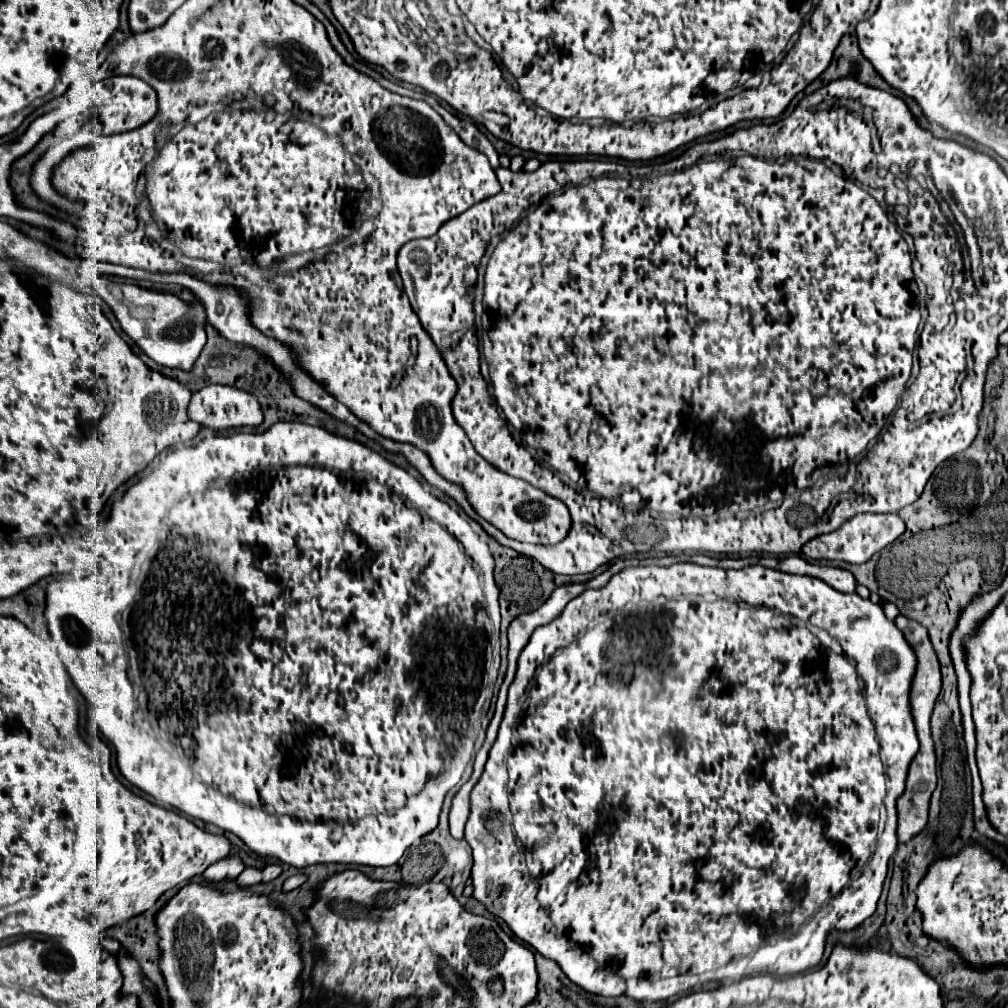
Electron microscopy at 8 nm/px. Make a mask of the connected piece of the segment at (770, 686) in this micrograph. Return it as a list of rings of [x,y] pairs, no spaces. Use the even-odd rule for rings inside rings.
[[[684,562],[684,564],[672,564],[672,566],[668,566],[668,568],[660,568],[660,566],[646,566],[646,568],[626,568],[626,570],[622,570],[622,572],[618,572],[618,574],[616,574],[616,576],[612,576],[612,580],[610,580],[610,582],[608,582],[608,584],[606,584],[606,586],[604,586],[604,588],[598,588],[598,590],[586,590],[586,592],[582,592],[582,594],[580,594],[580,596],[578,596],[578,598],[574,598],[574,600],[572,600],[572,602],[570,602],[570,604],[568,604],[568,606],[566,606],[566,608],[564,608],[564,612],[562,612],[562,614],[560,614],[560,616],[558,616],[558,618],[556,618],[556,620],[552,620],[552,622],[550,622],[550,624],[546,624],[546,626],[540,626],[540,628],[536,628],[536,630],[534,630],[534,632],[532,632],[532,636],[530,636],[530,640],[528,640],[528,644],[526,644],[526,648],[524,648],[524,652],[522,652],[522,654],[520,654],[520,658],[518,658],[518,664],[517,664],[517,671],[516,671],[516,675],[515,675],[515,680],[514,680],[514,681],[513,681],[513,683],[512,683],[512,684],[511,684],[511,686],[510,686],[510,687],[509,687],[509,690],[508,690],[508,697],[507,697],[507,703],[506,703],[506,707],[505,707],[505,711],[504,711],[504,716],[503,716],[503,719],[502,719],[502,722],[501,722],[501,724],[500,724],[500,727],[499,727],[499,730],[498,730],[498,735],[497,735],[497,738],[496,738],[496,741],[495,741],[495,743],[494,743],[494,744],[493,744],[493,746],[492,746],[492,748],[491,748],[491,750],[490,750],[490,752],[489,752],[489,755],[488,755],[488,762],[486,762],[486,768],[484,768],[484,774],[482,774],[482,780],[480,780],[480,782],[478,782],[478,784],[476,784],[476,794],[474,794],[474,800],[472,800],[472,810],[470,810],[470,818],[468,818],[468,824],[466,824],[466,840],[468,840],[468,844],[470,844],[470,846],[472,846],[472,852],[474,852],[474,868],[472,868],[472,884],[474,884],[474,898],[476,898],[476,900],[480,900],[480,902],[482,902],[482,904],[484,904],[484,906],[486,906],[486,908],[488,908],[488,910],[490,910],[490,912],[492,912],[492,914],[496,914],[496,916],[498,916],[498,918],[502,918],[502,920],[504,920],[504,922],[506,922],[506,924],[508,924],[508,926],[510,926],[510,930],[512,930],[512,932],[514,932],[514,934],[516,934],[516,936],[518,936],[518,938],[520,938],[520,940],[524,940],[524,942],[526,942],[526,944],[530,944],[530,946],[532,946],[532,948],[534,948],[534,950],[536,950],[536,952],[540,952],[540,954],[542,954],[542,956],[546,956],[546,958],[550,958],[550,960],[554,960],[554,962],[558,962],[558,966],[560,966],[560,968],[562,968],[562,970],[564,970],[564,974],[566,974],[566,976],[568,976],[568,978],[570,978],[570,980],[572,980],[572,982],[574,982],[574,984],[578,984],[578,986],[580,986],[580,988],[584,988],[584,990],[586,990],[586,992],[592,992],[592,994],[600,994],[600,996],[630,996],[630,998],[634,998],[634,1000],[642,1000],[642,998],[646,998],[646,1000],[668,1000],[668,998],[670,998],[670,996],[674,996],[674,994],[684,994],[684,993],[687,993],[687,992],[689,992],[689,991],[692,991],[692,990],[693,990],[693,989],[694,989],[694,988],[696,988],[696,987],[698,987],[698,985],[699,985],[699,986],[700,986],[700,985],[702,985],[702,984],[704,984],[704,983],[706,983],[706,982],[709,982],[709,981],[714,981],[714,980],[730,980],[730,978],[736,978],[736,980],[740,980],[740,978],[742,978],[742,976],[748,976],[748,974],[752,974],[752,972],[770,972],[770,974],[772,974],[772,972],[774,972],[774,974],[778,974],[778,976],[788,976],[788,974],[798,974],[798,972],[804,972],[804,970],[808,970],[808,968],[814,968],[814,966],[816,966],[816,964],[818,964],[818,962],[820,962],[820,960],[822,960],[822,952],[824,952],[824,942],[826,942],[826,936],[828,936],[828,932],[830,932],[830,930],[852,930],[852,928],[856,928],[856,926],[858,926],[858,924],[862,924],[862,922],[864,922],[864,920],[866,920],[866,918],[870,918],[870,916],[872,916],[872,914],[874,914],[874,910],[876,910],[876,902],[878,902],[878,898],[880,898],[880,896],[881,896],[881,893],[882,893],[882,884],[884,884],[884,880],[885,880],[885,878],[886,878],[886,875],[887,875],[887,870],[888,870],[888,862],[889,862],[889,859],[890,859],[890,858],[891,858],[891,856],[892,856],[892,855],[893,855],[893,854],[894,854],[894,852],[895,852],[895,851],[896,851],[896,850],[897,850],[897,847],[898,847],[898,838],[897,838],[897,834],[896,834],[896,830],[897,830],[897,822],[898,822],[898,819],[897,819],[897,809],[896,809],[896,801],[897,801],[897,799],[896,799],[896,798],[898,798],[898,797],[899,797],[899,796],[900,796],[900,795],[901,795],[901,794],[902,794],[902,793],[903,793],[903,792],[904,792],[904,790],[905,790],[905,784],[906,784],[906,774],[908,774],[908,766],[910,766],[910,760],[912,760],[912,758],[914,758],[914,756],[916,756],[916,753],[917,753],[917,752],[918,752],[918,738],[917,738],[917,734],[916,734],[916,728],[914,728],[914,718],[912,718],[912,712],[910,712],[910,686],[912,686],[912,678],[914,678],[914,672],[916,672],[916,654],[914,654],[914,650],[912,650],[912,646],[910,646],[910,644],[908,644],[908,642],[906,642],[906,638],[904,638],[904,634],[902,634],[902,632],[900,632],[900,630],[898,630],[898,628],[896,628],[896,624],[894,624],[894,622],[890,622],[890,620],[888,620],[888,618],[886,618],[886,616],[884,616],[884,612],[882,612],[882,608],[880,608],[880,606],[878,606],[878,604],[874,604],[874,602],[872,602],[872,600],[868,600],[868,598],[860,598],[860,596],[858,596],[858,594],[856,594],[856,592],[854,592],[854,594],[842,594],[842,592],[836,592],[836,590],[832,590],[832,588],[830,588],[830,586],[828,586],[828,584],[826,584],[826,582],[822,582],[822,580],[820,580],[820,578],[814,578],[814,576],[798,576],[798,574],[784,574],[784,572],[780,572],[780,570],[772,570],[772,568],[766,568],[766,566],[760,566],[760,564],[754,564],[754,566],[746,566],[746,568],[742,568],[742,570],[724,570],[724,568],[710,568],[710,566],[700,566],[700,564],[690,564],[690,562]],[[828,651],[829,651],[829,652],[834,652],[834,653],[837,653],[837,654],[840,654],[840,655],[842,655],[842,656],[844,656],[844,655],[845,655],[845,654],[844,654],[844,652],[846,652],[846,655],[845,655],[845,656],[844,656],[844,657],[847,657],[847,656],[848,656],[848,662],[849,662],[849,663],[850,663],[850,664],[851,664],[851,665],[853,665],[853,666],[854,666],[854,667],[856,667],[856,672],[857,672],[857,674],[858,674],[858,676],[859,676],[859,679],[860,679],[860,680],[861,680],[861,683],[862,683],[862,685],[863,685],[863,695],[864,695],[864,698],[862,698],[862,690],[860,690],[860,684],[858,684],[858,676],[856,676],[856,672],[854,672],[854,674],[850,674],[850,670],[848,670],[848,662],[846,662],[846,660],[844,660],[844,658],[842,658],[842,656],[836,656],[836,654],[828,654]],[[519,693],[521,693],[521,696],[520,696],[520,703],[521,703],[521,701],[522,701],[522,700],[523,700],[523,699],[522,699],[522,694],[524,694],[524,708],[521,708],[521,707],[519,707],[519,704],[518,704],[518,703],[517,703],[517,698],[518,698],[518,694],[519,694]],[[810,922],[812,922],[812,926],[814,926],[814,930],[812,930],[812,932],[810,932],[810,938],[808,938],[808,942],[802,942],[802,944],[794,944],[794,948],[786,948],[786,950],[782,950],[782,956],[778,956],[778,960],[776,960],[776,962],[774,962],[774,964],[772,964],[772,962],[768,962],[768,960],[766,960],[766,958],[762,958],[762,962],[760,962],[760,958],[758,958],[758,954],[756,954],[756,952],[758,952],[758,950],[760,950],[760,948],[762,948],[762,946],[776,946],[776,944],[778,944],[778,942],[780,942],[780,940],[790,940],[790,938],[794,938],[794,936],[796,936],[796,934],[798,934],[798,932],[800,932],[800,930],[806,930],[806,926],[810,926]]]

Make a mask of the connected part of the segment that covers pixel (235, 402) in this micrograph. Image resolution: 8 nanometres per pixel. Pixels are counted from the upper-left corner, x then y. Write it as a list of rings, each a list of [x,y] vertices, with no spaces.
[[[206,386],[196,392],[188,406],[190,420],[214,428],[240,428],[240,426],[260,426],[264,414],[260,412],[260,402],[250,392],[240,392],[228,386]]]

